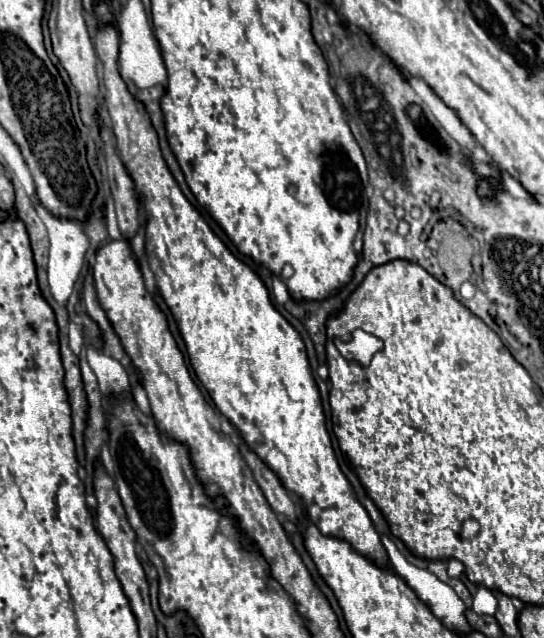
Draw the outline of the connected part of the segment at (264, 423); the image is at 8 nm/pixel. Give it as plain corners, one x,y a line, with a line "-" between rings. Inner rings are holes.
103,26
97,30
97,52
103,62
103,82
105,82
105,104
111,116
111,128
115,132
115,146
119,148
119,156
125,162
131,178
135,180
137,192
145,196
145,252
149,260
149,268
155,274
157,288
167,302
179,334
185,342
189,362
213,398
219,412
237,428
239,436
245,444
265,462
265,466
275,472
285,486
285,490
293,492
299,502
307,510
307,518
319,528
323,536
333,536
351,544
355,552
369,558
377,566
389,566
387,550
381,544
381,536
375,530
369,514
357,502
351,484
339,470
331,438
325,428
325,416
321,408
319,390
315,378
311,374
311,366
307,360
305,344
295,328
273,308
269,292
259,276
237,260
227,246
211,232
203,216
189,204
183,196
181,188
175,184
171,172
167,172
167,164
163,164
163,156
159,150
157,134
151,126
151,120
141,102
137,102
123,84
117,68
119,54
119,32
113,26

